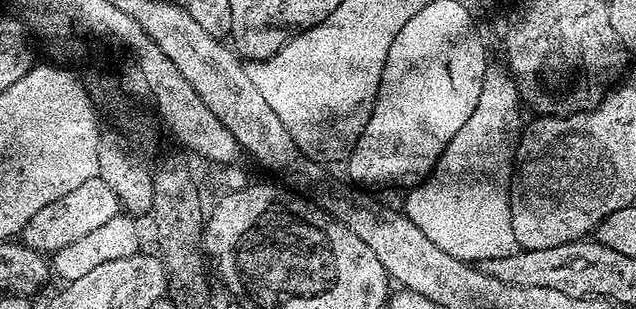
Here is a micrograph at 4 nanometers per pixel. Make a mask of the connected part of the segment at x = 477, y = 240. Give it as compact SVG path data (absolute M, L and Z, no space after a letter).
M488 66L485 77L481 81L481 97L477 97L477 109L473 109L469 121L457 129L453 141L441 153L434 171L422 183L406 192L407 207L405 214L437 245L437 249L445 249L449 257L466 259L475 265L485 259L509 257L520 250L517 237L513 237L513 221L511 220L511 196L509 180L513 174L515 149L521 134L519 123L519 107L521 100L515 78L506 66Z

